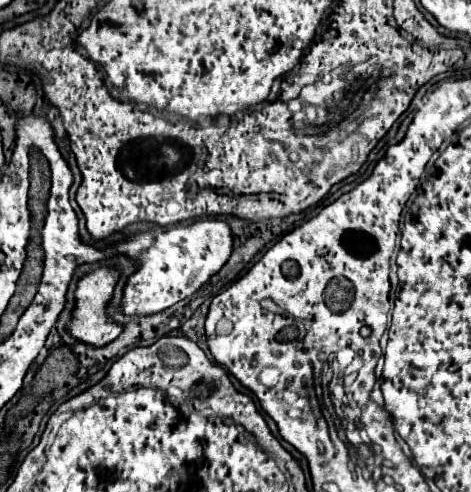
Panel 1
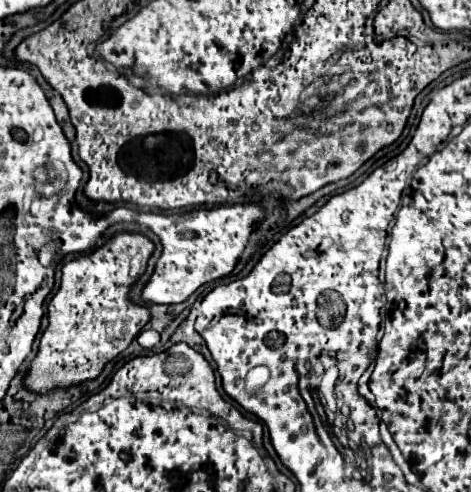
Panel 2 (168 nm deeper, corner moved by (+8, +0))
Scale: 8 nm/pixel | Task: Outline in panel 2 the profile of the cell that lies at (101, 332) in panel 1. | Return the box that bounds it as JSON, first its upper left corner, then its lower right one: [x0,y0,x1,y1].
[26,233,154,393]

